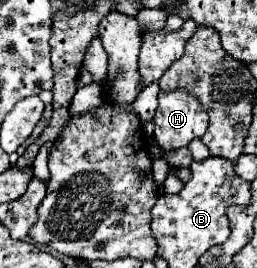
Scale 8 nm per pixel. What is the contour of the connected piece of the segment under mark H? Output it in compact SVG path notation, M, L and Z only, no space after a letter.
M186 89L160 91L154 115L154 137L162 149L186 147L194 137L202 137L208 127L208 111Z

